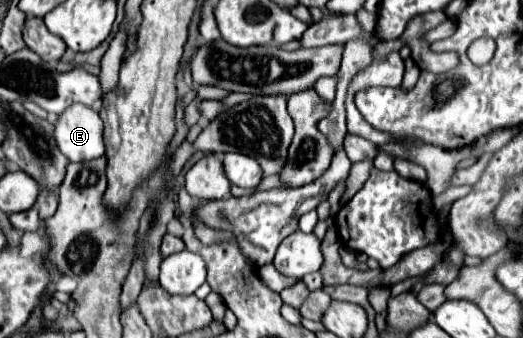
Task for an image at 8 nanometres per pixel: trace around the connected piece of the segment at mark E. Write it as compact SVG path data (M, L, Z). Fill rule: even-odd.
M69 106L55 122L55 142L71 162L103 156L103 122L99 114L89 106Z

